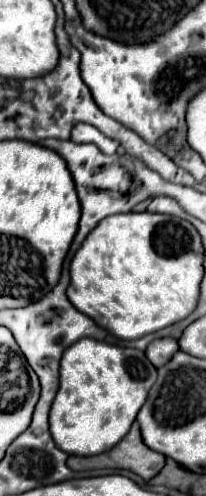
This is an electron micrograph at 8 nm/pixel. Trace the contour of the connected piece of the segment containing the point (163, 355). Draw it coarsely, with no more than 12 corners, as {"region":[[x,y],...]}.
{"region":[[153,339],[147,357],[163,367],[179,351],[177,339]]}

